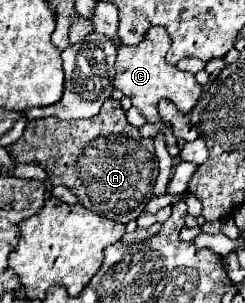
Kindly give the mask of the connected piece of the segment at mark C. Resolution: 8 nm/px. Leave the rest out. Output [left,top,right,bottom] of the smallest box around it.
[113,26,201,124]

